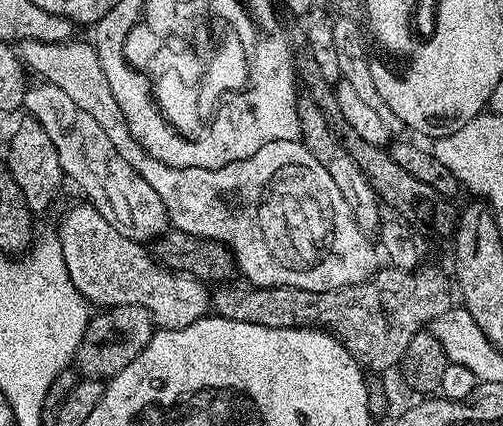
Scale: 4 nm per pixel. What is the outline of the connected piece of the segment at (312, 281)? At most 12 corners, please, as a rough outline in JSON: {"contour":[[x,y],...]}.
{"contour":[[90,40],[20,41],[178,232],[252,286],[367,281],[380,250],[302,140],[173,169],[132,137]]}

